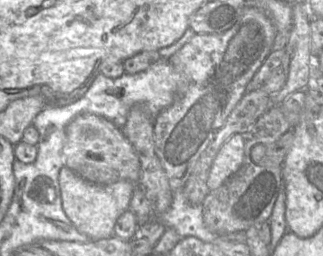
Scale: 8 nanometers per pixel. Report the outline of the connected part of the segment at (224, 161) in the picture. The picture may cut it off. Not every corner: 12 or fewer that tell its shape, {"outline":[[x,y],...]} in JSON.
{"outline":[[234,134],[222,145],[209,172],[210,191],[241,167],[245,138]]}

